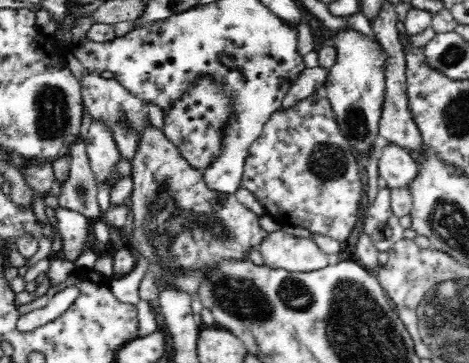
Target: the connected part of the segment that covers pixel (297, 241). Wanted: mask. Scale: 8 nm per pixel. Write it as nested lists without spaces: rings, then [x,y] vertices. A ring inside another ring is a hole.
[[[281,231],[267,233],[258,250],[264,264],[288,271],[315,271],[329,265],[326,254],[312,238],[302,239]]]

